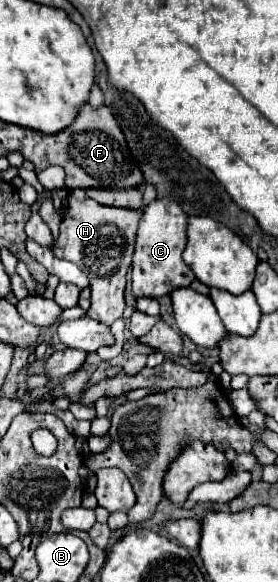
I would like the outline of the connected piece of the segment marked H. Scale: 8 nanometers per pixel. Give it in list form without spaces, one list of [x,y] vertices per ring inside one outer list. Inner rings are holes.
[[[83,189],[69,191],[65,215],[61,221],[61,233],[53,253],[59,259],[73,261],[89,277],[91,307],[87,311],[87,317],[101,321],[103,325],[111,325],[115,319],[123,315],[125,275],[131,265],[131,257],[135,249],[135,233],[137,233],[141,215],[143,215],[141,209],[101,205],[89,199]]]

